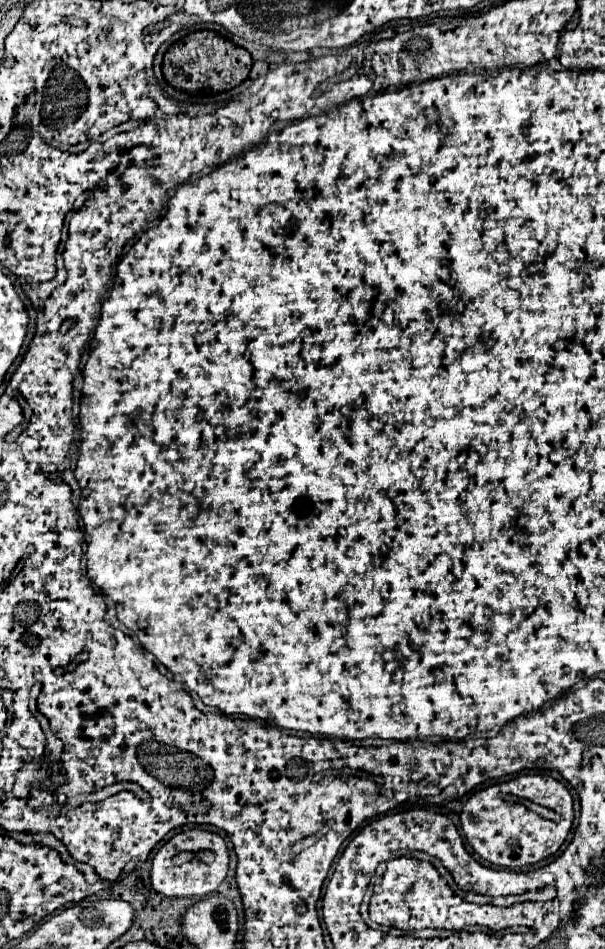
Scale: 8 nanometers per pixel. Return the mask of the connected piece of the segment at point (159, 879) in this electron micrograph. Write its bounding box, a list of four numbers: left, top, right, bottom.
[152,830,228,898]

